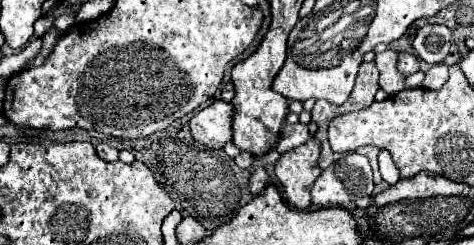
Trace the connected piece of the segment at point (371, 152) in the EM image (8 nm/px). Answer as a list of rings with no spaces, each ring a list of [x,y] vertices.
[[[367,145],[367,147],[359,147],[357,153],[365,155],[369,161],[371,161],[371,167],[373,167],[373,175],[375,175],[375,183],[381,183],[381,175],[379,175],[378,155],[379,148],[373,147],[373,145]]]

